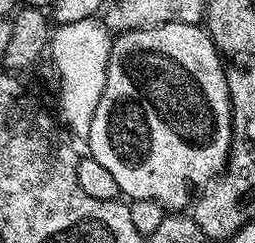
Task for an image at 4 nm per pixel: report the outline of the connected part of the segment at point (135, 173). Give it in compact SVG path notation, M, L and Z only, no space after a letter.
M174 21L152 29L125 29L116 37L107 50L104 94L85 140L89 156L113 174L124 198L156 201L167 211L186 210L193 201L191 192L210 186L231 156L231 96L224 58L202 24Z

